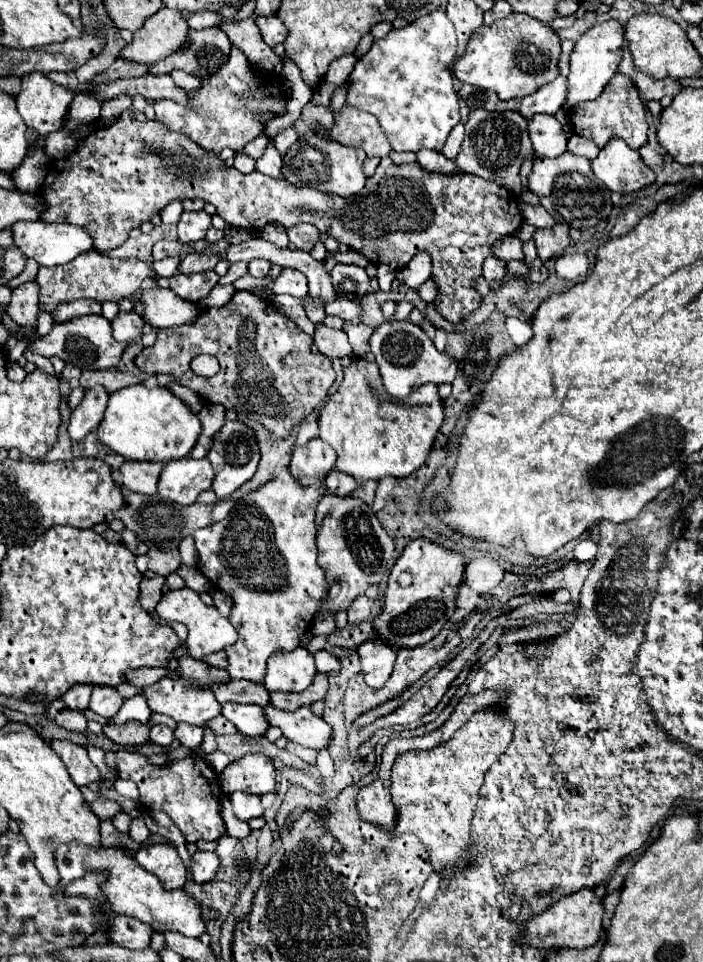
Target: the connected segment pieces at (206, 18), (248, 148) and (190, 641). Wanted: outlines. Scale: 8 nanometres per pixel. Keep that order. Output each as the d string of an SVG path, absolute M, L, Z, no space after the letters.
M198 11L198 13L194 13L194 15L190 17L188 27L190 27L190 29L206 29L206 27L216 25L216 21L220 21L220 19L222 19L222 17L216 15L216 13L212 13L212 11Z
M260 135L260 137L256 137L254 141L250 141L248 145L244 145L242 155L248 155L248 157L252 157L252 159L258 159L258 157L264 153L264 149L266 149L268 143L270 143L270 139L266 139L264 135Z
M188 587L178 589L178 591L166 591L162 595L160 603L156 605L156 613L164 621L180 621L180 623L184 623L188 627L186 649L188 649L188 655L192 655L194 659L202 659L204 655L222 651L224 647L236 643L236 639L238 639L238 631L230 625L230 621L226 617L222 617L216 607L204 605L200 601L198 593L188 589Z

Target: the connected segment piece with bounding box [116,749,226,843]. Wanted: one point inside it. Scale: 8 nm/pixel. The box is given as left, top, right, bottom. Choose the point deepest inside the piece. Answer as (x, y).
(188, 791)

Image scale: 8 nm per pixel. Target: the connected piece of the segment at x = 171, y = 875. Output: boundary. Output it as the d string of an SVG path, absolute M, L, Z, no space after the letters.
M154 843L154 845L144 845L140 851L134 853L136 861L156 875L164 889L182 889L186 883L186 867L182 859L178 857L176 849L164 843Z

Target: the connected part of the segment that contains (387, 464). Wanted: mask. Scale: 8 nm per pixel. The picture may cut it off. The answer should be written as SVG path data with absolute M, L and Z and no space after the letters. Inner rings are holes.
M360 357L344 369L344 379L338 391L326 401L318 413L320 439L326 441L336 453L336 469L352 475L358 483L380 481L382 477L410 477L428 459L438 429L442 425L444 411L438 387L428 383L416 389L408 399L392 399L382 385L376 363Z

